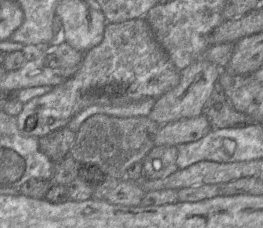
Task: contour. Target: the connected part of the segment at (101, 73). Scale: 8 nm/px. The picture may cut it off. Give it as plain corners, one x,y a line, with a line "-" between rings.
145,18
131,19
120,23
107,23
107,25
105,26
104,36
102,41
97,46
93,47
92,49
84,53
82,62
78,70
69,79
67,79
65,82
57,86
54,86
49,93
39,97
32,98
30,101
24,104
21,113
18,116
16,116
17,127
23,136
34,137
39,139
57,129
66,127
69,121
77,113
79,113
80,111
82,111
83,109
89,106
104,105
104,106
116,107
116,106
124,106
130,103
134,103
147,97
159,98
166,92
176,87
179,84
179,82
180,82
180,71
174,66
174,64
169,59
167,53
164,51
164,49
160,46
160,44
155,39
151,31
151,28
147,23
147,21
145,20

